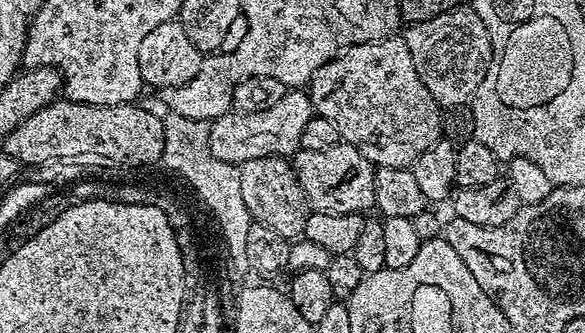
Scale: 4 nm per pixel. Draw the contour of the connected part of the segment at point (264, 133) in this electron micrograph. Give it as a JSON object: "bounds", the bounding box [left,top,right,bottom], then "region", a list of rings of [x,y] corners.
{"bounds":[208,89,313,165],"region":[[[290,89],[286,97],[282,97],[278,105],[270,105],[270,109],[262,109],[258,113],[233,110],[211,120],[208,140],[214,155],[233,165],[275,155],[292,157],[300,151],[302,131],[306,129],[306,125],[310,125],[313,114],[311,94],[304,89]]]}

